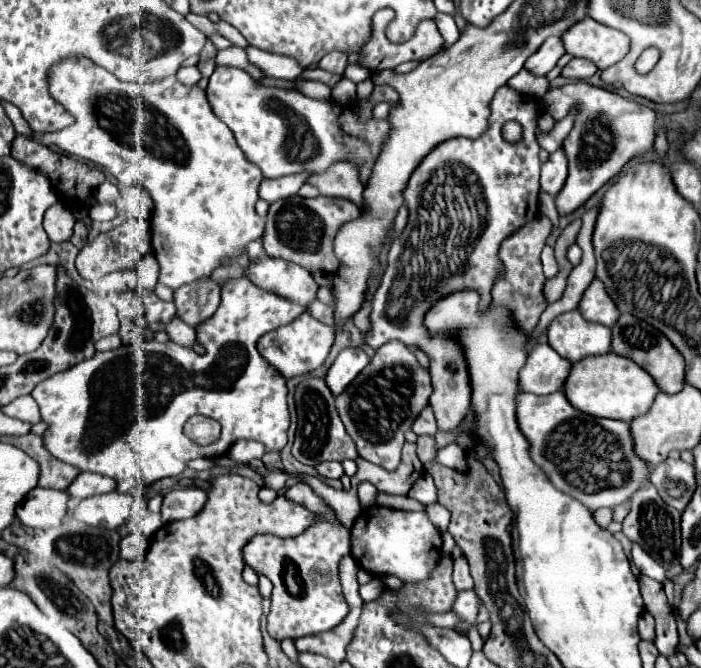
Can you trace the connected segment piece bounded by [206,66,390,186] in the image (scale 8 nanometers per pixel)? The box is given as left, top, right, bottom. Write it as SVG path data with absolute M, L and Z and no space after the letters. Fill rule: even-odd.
M216 66L206 88L212 112L232 130L238 146L264 174L276 178L286 174L312 172L322 174L336 162L352 162L358 168L360 182L366 186L374 160L390 136L390 120L360 120L352 106L342 106L332 96L316 100L296 90L258 86L242 68ZM290 122L306 122L306 128L294 130Z

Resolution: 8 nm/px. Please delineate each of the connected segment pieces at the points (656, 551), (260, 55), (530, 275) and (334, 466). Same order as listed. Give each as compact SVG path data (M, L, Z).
M652 484L640 488L632 496L632 508L622 522L622 532L638 546L642 546L654 560L658 560L664 568L670 568L678 562L680 556L680 512L670 508L656 492Z
M252 46L246 48L248 60L258 66L264 76L268 78L282 78L282 80L296 80L302 72L296 60L290 60L288 56L276 56L276 54L266 54L262 50L256 50Z
M548 216L542 218L534 218L528 224L524 224L520 230L514 232L514 236L508 236L506 240L502 240L500 250L498 250L498 258L502 262L502 272L498 274L494 288L492 288L492 300L496 306L502 306L510 312L510 318L514 324L518 324L516 328L522 330L524 334L530 332L540 314L546 310L546 300L542 300L542 262L540 262L540 252L546 244L546 238L552 230L552 222Z
M322 462L316 466L316 470L322 478L340 478L344 474L344 468L340 462Z

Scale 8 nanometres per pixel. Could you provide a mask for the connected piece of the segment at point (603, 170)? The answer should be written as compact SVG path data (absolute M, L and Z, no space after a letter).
M586 82L566 84L562 88L550 88L542 98L542 110L554 120L562 120L574 110L574 128L564 140L564 152L568 158L568 180L556 196L560 214L570 214L580 208L598 188L612 180L634 156L650 150L656 140L656 112L618 96L610 90L590 86Z

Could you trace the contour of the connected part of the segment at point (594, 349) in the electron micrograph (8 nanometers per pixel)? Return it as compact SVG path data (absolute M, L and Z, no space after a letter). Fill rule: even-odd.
M578 310L556 316L548 328L548 344L566 360L578 362L584 356L610 350L610 328L588 322Z

